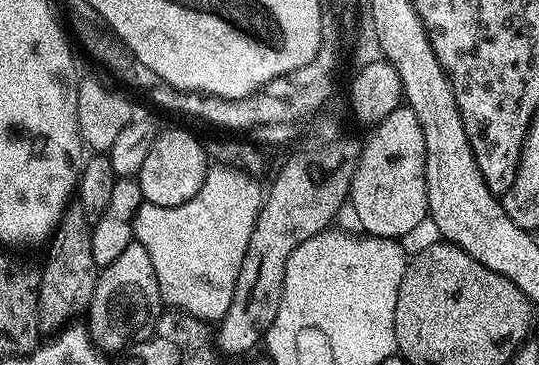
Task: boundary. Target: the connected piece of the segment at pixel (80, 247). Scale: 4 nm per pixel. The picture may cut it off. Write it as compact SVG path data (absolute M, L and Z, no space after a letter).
M68 202L59 223L49 236L51 244L41 262L39 273L39 330L51 333L62 328L74 315L82 316L91 304L93 289L99 280L101 268L93 261L91 248L92 224L78 202Z

